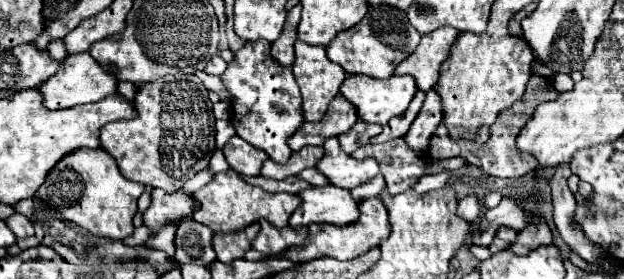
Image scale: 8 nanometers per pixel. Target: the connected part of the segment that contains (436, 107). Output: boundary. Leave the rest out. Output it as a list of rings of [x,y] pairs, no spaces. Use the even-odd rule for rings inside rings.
[[[429,90],[419,116],[411,124],[409,132],[403,136],[405,144],[411,150],[415,150],[415,154],[425,156],[427,148],[429,148],[429,140],[435,134],[437,126],[441,124],[441,118],[443,118],[443,108],[439,102],[439,94],[435,94],[435,90]]]

